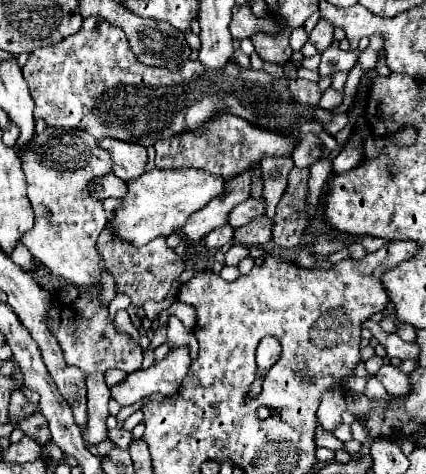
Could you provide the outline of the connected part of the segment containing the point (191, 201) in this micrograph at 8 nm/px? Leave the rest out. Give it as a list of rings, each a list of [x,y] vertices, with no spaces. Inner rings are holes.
[[[185,168],[185,170],[151,170],[141,174],[135,180],[127,182],[129,192],[121,200],[123,206],[113,214],[111,224],[115,232],[131,242],[133,246],[143,246],[151,242],[157,236],[167,238],[169,234],[177,232],[187,218],[201,210],[209,200],[219,198],[225,194],[225,180],[207,174],[205,170],[195,170],[195,168]]]

